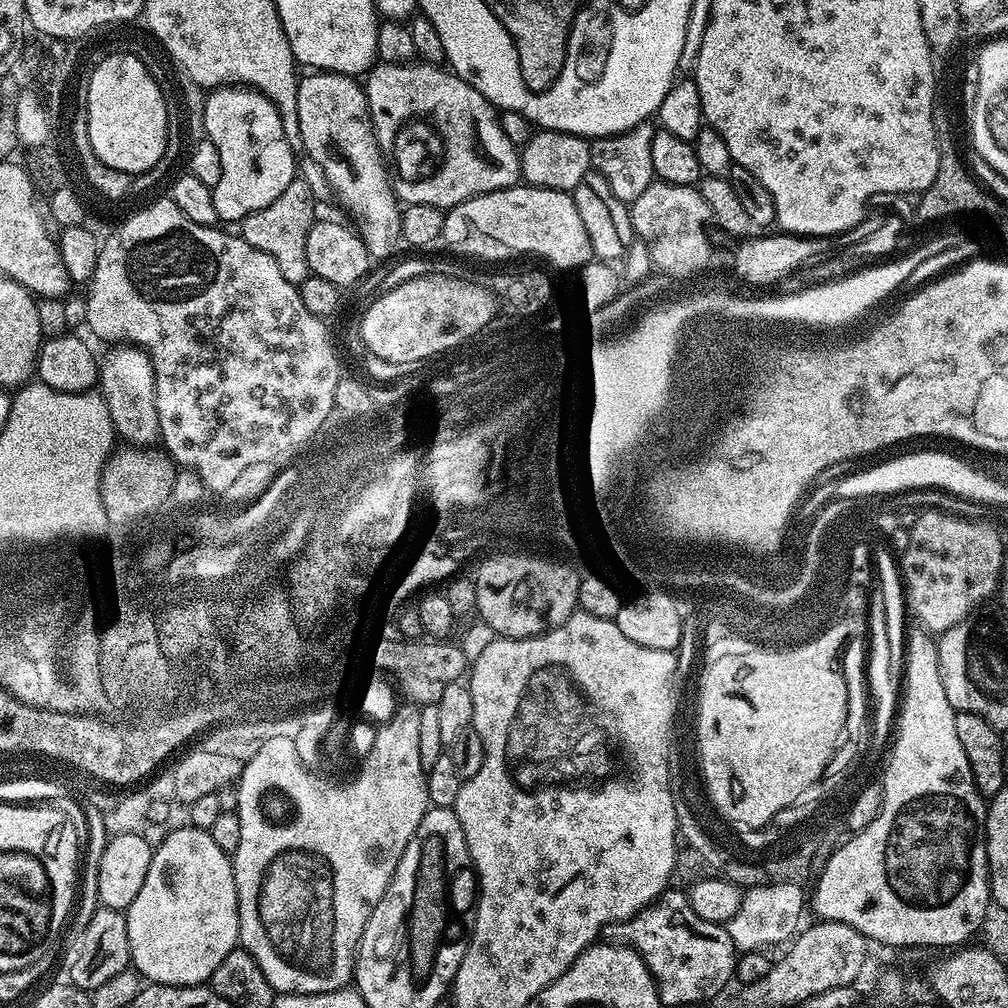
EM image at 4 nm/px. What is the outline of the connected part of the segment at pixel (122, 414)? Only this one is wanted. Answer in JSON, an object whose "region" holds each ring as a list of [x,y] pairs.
{"region":[[[112,346],[98,364],[98,391],[110,410],[112,426],[121,441],[132,446],[153,445],[160,435],[156,409],[156,379],[152,359],[140,346]]]}

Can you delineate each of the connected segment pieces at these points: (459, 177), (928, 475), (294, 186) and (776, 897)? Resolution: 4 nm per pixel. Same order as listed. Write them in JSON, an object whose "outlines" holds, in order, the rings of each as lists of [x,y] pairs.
{"outlines":[[[[380,62],[367,73],[366,91],[376,141],[390,169],[392,188],[397,200],[405,205],[425,204],[447,210],[471,196],[515,188],[521,183],[520,153],[517,145],[502,134],[497,109],[455,72],[423,62]]],[[[852,452],[852,456],[840,456],[840,492],[878,492],[881,497],[887,497],[890,492],[905,492],[912,490],[912,480],[920,480],[919,489],[928,490],[937,488],[937,493],[948,493],[956,498],[974,501],[977,499],[978,489],[972,484],[972,470],[968,470],[964,464],[944,458],[944,456],[912,456],[898,462],[912,462],[912,464],[896,464],[890,462],[870,474],[852,478],[852,458],[862,458],[862,452]]],[[[297,178],[282,190],[282,194],[278,194],[278,198],[274,198],[274,202],[270,202],[270,206],[262,206],[262,210],[250,214],[238,228],[239,235],[250,242],[254,250],[262,250],[262,254],[270,254],[270,258],[278,262],[278,270],[282,270],[286,282],[297,286],[310,275],[306,262],[306,238],[318,219],[316,205],[318,199],[311,186]]],[[[769,882],[753,885],[743,893],[740,906],[726,927],[731,940],[740,952],[765,951],[770,946],[787,943],[801,927],[800,920],[806,908],[806,892],[799,884],[771,884]]]]}

